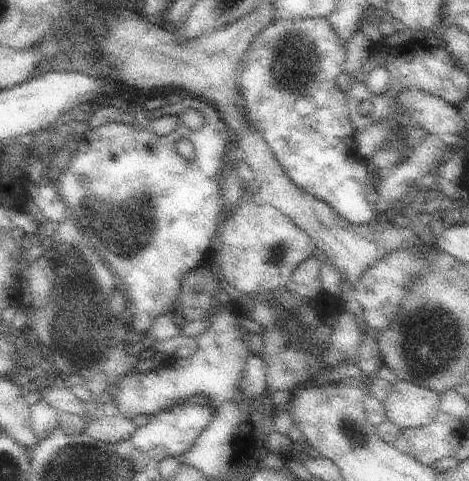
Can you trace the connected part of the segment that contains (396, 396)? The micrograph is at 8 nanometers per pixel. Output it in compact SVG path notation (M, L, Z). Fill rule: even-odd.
M397 380L393 384L383 408L387 414L387 422L395 424L401 432L423 428L441 412L439 396L435 390L403 380Z

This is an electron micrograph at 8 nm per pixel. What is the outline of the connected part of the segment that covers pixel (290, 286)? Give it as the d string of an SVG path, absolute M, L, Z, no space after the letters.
M309 256L307 260L299 262L293 268L289 280L285 282L285 288L301 298L311 298L311 300L321 298L323 288L319 282L319 260Z

